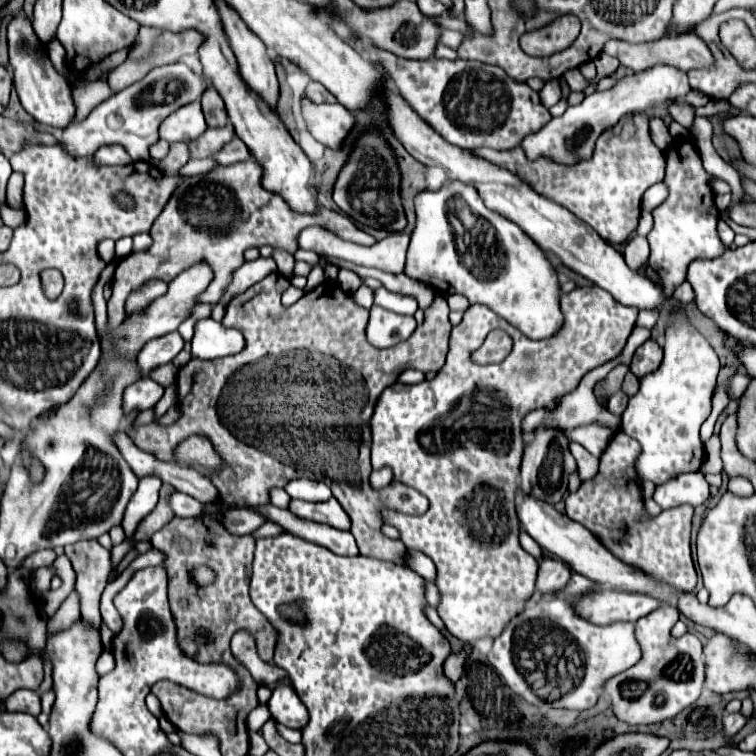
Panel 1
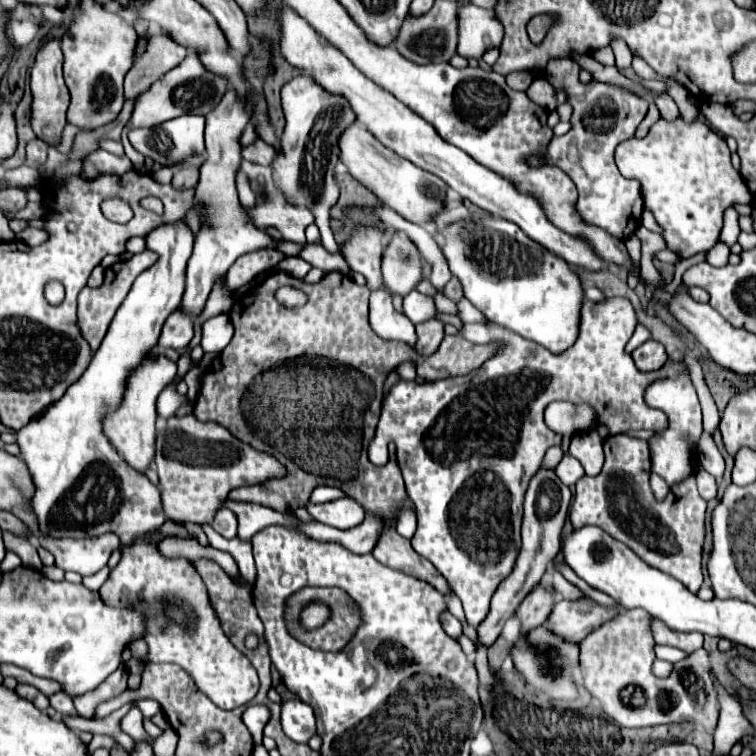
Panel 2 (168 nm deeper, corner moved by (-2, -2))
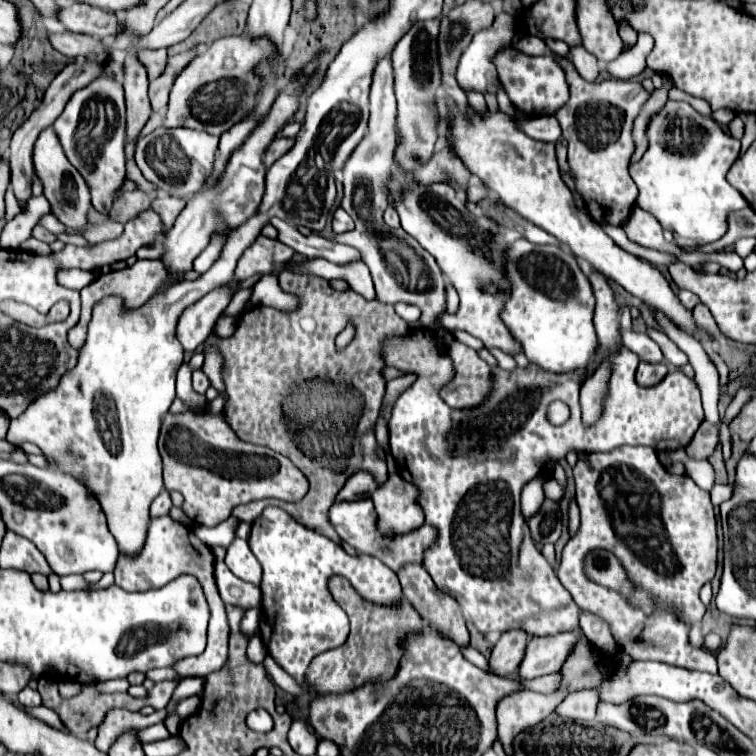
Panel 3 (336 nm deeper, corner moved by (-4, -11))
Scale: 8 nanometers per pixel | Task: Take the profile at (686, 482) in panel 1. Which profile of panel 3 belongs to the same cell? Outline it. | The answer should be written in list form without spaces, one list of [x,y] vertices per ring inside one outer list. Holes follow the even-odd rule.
[[[735,484],[713,486],[713,490],[711,490],[711,502],[713,502],[713,506],[719,506],[721,502],[729,500],[733,496],[733,488],[735,488]]]

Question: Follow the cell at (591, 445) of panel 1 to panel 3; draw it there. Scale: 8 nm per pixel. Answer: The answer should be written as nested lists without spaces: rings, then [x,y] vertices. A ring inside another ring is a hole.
[[[539,474],[533,482],[529,482],[523,492],[521,492],[521,514],[525,518],[525,522],[529,522],[529,516],[533,512],[537,512],[537,508],[541,508],[541,500],[545,500],[543,492],[541,492],[541,482],[545,480],[543,474]]]

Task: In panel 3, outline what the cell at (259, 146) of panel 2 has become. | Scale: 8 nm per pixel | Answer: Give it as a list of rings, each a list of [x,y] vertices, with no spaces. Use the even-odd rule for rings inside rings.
[[[285,136],[275,138],[275,140],[271,142],[271,146],[267,148],[267,152],[265,152],[265,166],[269,168],[273,162],[277,162],[277,160],[293,146],[293,140],[295,140],[295,138],[285,138]]]

